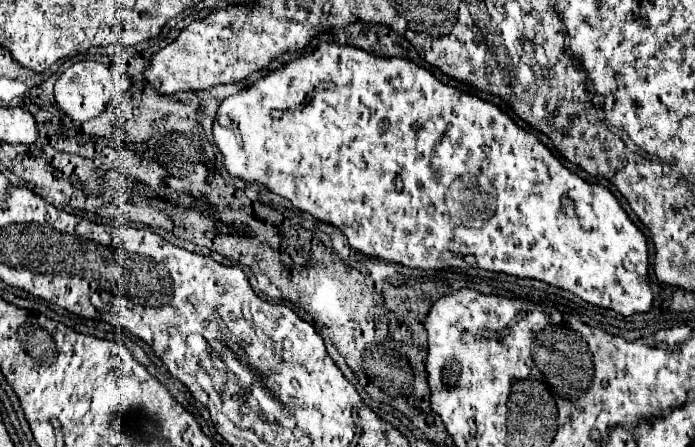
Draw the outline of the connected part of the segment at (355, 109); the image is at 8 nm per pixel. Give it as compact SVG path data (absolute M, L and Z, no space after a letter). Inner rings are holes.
M322 42L314 52L294 58L292 62L284 64L278 70L270 70L262 78L258 78L252 86L242 88L238 94L228 96L214 118L212 124L212 136L214 144L218 146L224 166L232 176L242 176L244 182L256 180L270 192L288 198L296 208L302 212L308 212L320 222L326 222L340 230L352 248L362 252L364 256L386 260L386 262L398 262L406 268L448 268L448 266L476 266L492 272L504 272L520 278L534 278L542 280L546 284L558 286L562 290L568 290L582 300L600 306L600 308L612 308L614 312L622 316L630 316L636 312L648 312L654 304L654 294L648 284L648 240L638 230L638 226L628 218L620 202L614 198L614 194L600 184L588 184L578 174L568 170L532 132L522 130L516 126L516 122L502 112L492 102L480 100L474 94L462 92L454 86L442 84L432 72L424 70L422 66L414 64L406 58L382 58L372 56L370 52L360 52L360 48L352 48L350 44L340 46L332 42ZM400 178L402 190L396 190L396 180ZM570 200L574 202L574 208L570 208Z

